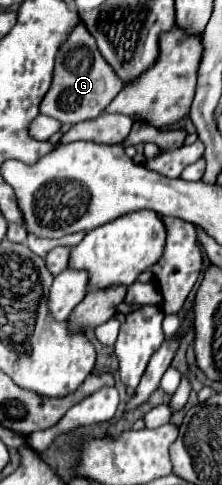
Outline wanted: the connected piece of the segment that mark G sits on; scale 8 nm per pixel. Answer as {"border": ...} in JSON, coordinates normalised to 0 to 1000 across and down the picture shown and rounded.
{"border":[[[356,52],[275,97],[248,122],[248,155],[239,175],[203,204],[185,208],[185,233],[266,245],[275,254],[365,254],[392,245],[446,241],[482,216],[518,204],[518,196],[554,184],[527,155],[482,138],[482,126],[446,113],[428,80],[410,80],[401,64]]]}

